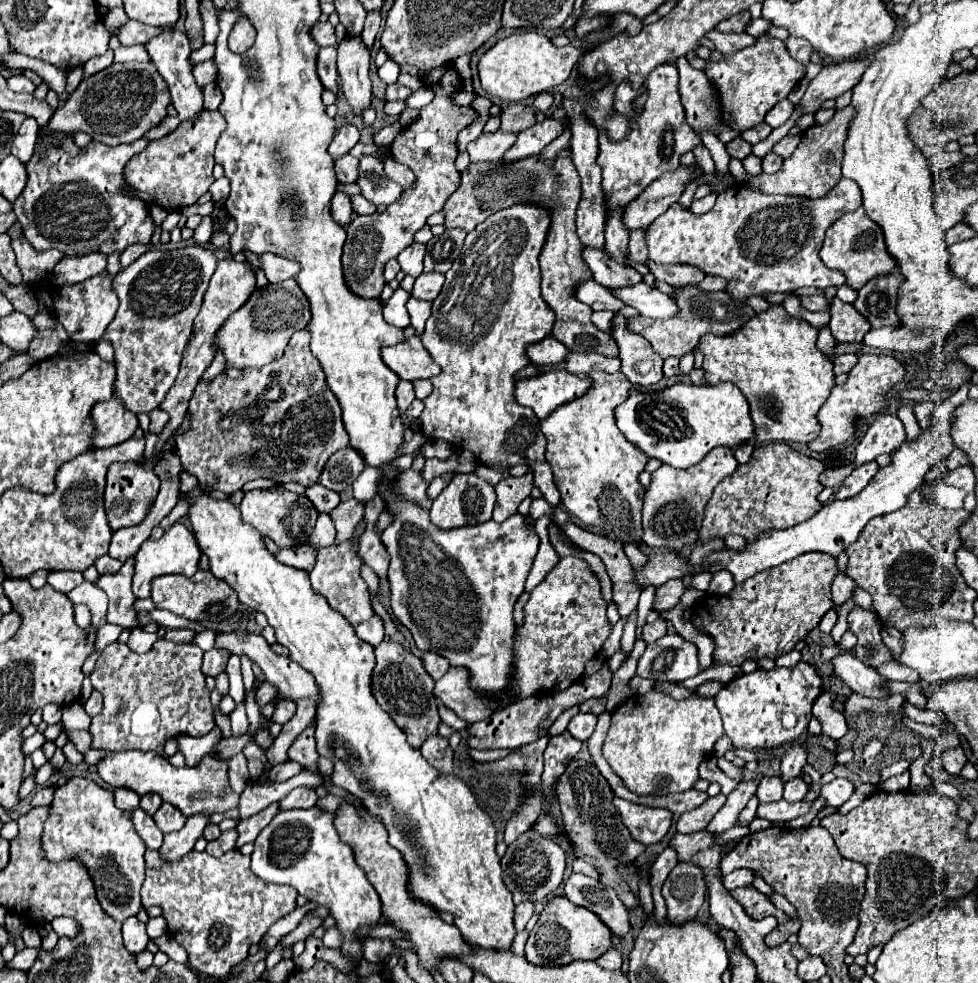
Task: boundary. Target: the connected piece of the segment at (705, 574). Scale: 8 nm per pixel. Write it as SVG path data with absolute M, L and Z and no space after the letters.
M702 571L702 573L696 573L694 579L692 579L692 587L700 589L700 591L706 591L708 585L712 581L712 573L710 571Z

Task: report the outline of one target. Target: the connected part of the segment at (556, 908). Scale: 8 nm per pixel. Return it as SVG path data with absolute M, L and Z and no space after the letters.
M554 895L542 909L534 929L530 931L528 943L526 943L526 959L532 965L544 965L544 967L556 967L556 965L568 965L576 959L598 959L612 947L612 931L596 917L596 913L588 913L588 909L580 909L578 905L572 905L566 897Z

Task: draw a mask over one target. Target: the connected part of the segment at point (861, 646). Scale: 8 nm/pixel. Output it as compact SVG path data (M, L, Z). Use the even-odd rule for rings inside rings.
M854 605L848 613L848 625L850 631L858 637L854 651L860 661L866 661L866 665L870 667L878 667L892 659L890 649L882 641L882 621L876 617L876 613Z

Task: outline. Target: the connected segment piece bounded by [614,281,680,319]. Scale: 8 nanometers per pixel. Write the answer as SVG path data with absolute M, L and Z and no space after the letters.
M644 281L640 285L632 285L628 289L614 289L616 297L620 297L626 305L638 309L644 317L654 319L672 319L680 313L676 301L656 287L648 287Z

